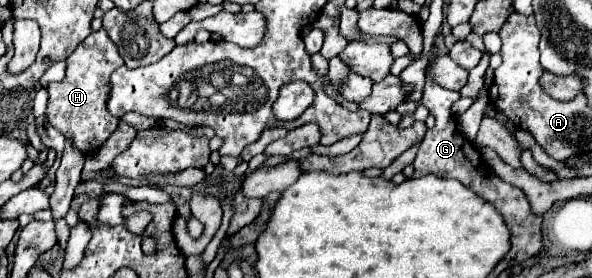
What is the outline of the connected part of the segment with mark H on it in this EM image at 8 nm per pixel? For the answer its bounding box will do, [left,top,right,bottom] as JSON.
[47,28,123,154]

